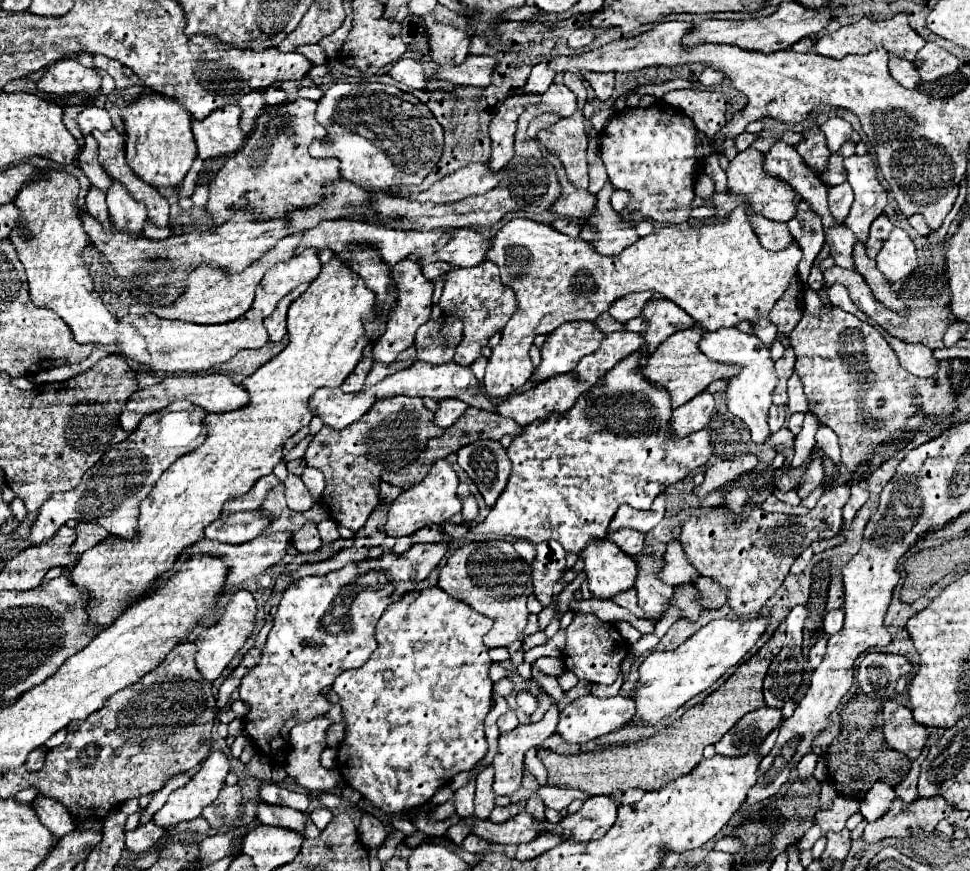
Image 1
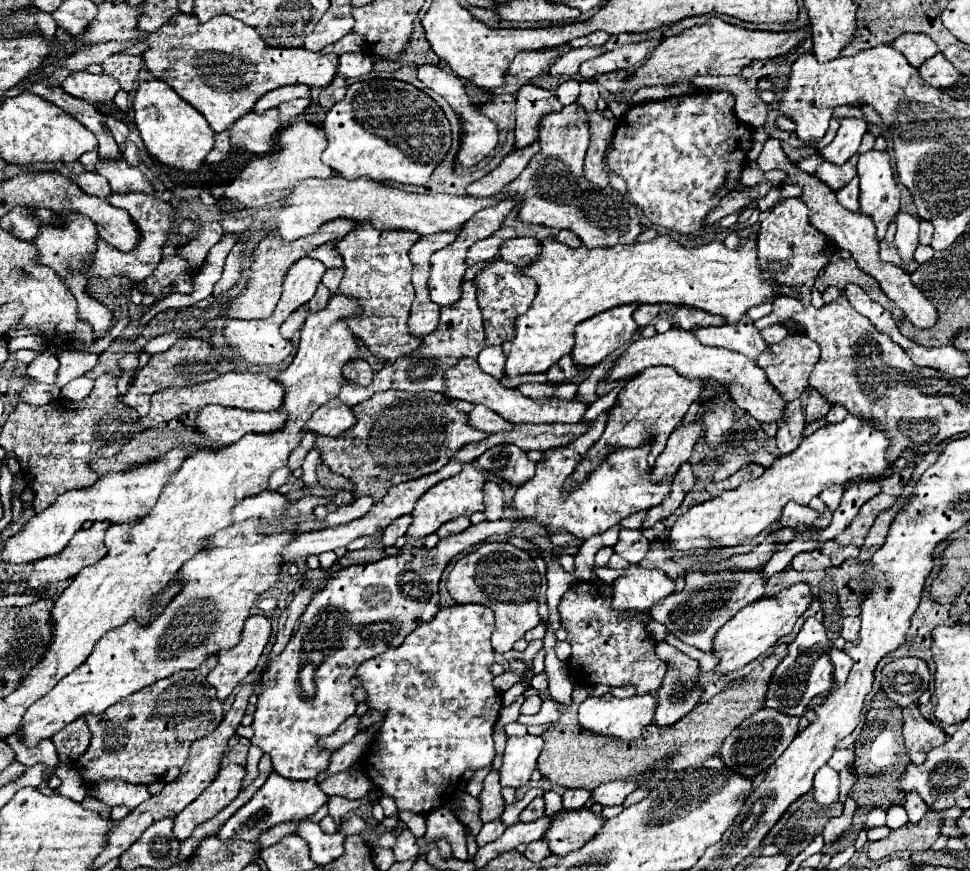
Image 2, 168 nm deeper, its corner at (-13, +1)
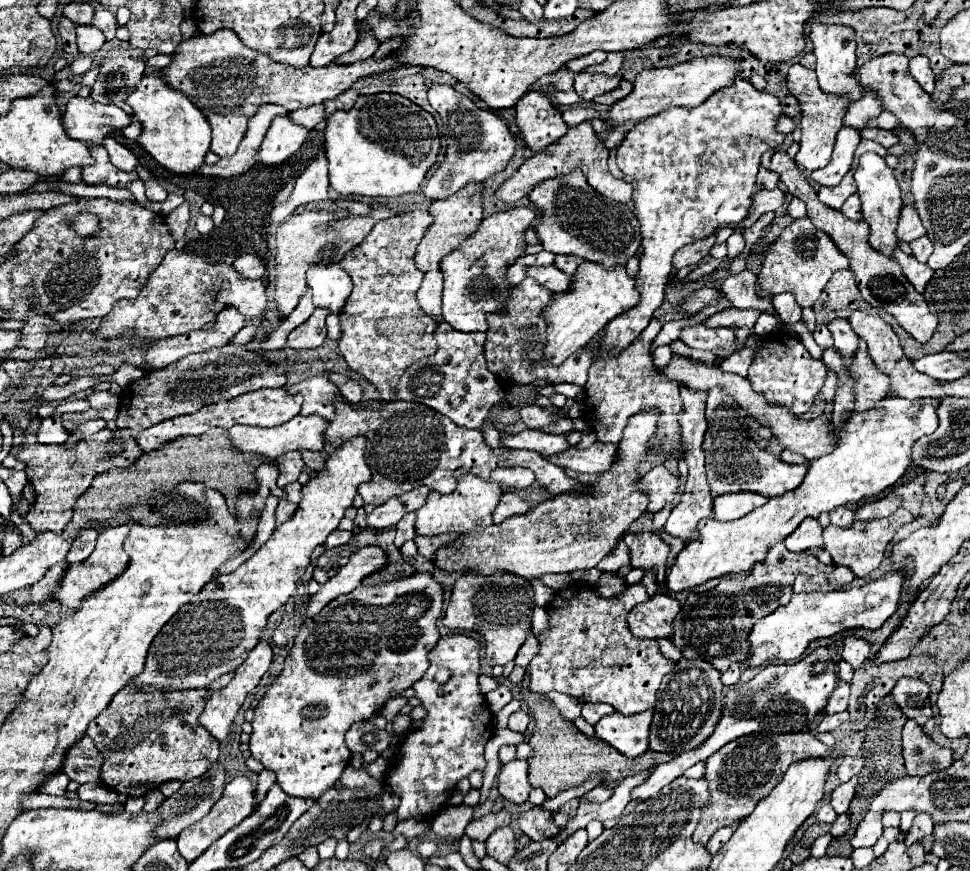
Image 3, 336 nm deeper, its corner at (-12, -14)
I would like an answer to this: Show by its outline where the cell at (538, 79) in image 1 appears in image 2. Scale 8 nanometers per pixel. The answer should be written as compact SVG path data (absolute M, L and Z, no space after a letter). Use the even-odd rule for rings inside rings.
M603 47L571 49L565 55L561 55L559 61L555 61L555 65L551 67L551 75L575 75L575 73L579 73L579 67L583 61L601 57L603 53L607 53L607 49L603 49Z

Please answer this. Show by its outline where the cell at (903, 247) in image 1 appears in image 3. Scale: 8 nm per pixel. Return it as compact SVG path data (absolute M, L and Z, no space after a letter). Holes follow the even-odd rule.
M908 204L902 208L900 212L900 220L898 220L898 228L896 228L896 236L900 244L910 244L918 238L922 238L926 234L918 212Z

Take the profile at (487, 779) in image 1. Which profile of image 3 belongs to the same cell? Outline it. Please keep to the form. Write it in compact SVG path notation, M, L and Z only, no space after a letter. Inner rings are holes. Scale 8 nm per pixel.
M500 810L500 812L490 812L478 820L472 820L468 826L466 826L466 836L472 838L472 840L480 840L480 842L486 842L488 836L502 828L502 826L508 826L510 824L510 814L506 810Z

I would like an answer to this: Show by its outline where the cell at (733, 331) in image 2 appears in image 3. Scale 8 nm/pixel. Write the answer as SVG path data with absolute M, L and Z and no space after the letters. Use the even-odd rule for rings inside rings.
M704 324L688 326L680 332L680 340L688 344L690 348L710 352L718 356L718 352L740 352L742 348L736 348L736 334L730 328L706 328Z

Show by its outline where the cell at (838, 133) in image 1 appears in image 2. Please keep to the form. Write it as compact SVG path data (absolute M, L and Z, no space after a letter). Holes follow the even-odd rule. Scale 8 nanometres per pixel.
M841 119L841 127L835 139L827 147L819 149L819 155L829 163L843 165L857 153L865 131L867 131L867 123L863 119Z

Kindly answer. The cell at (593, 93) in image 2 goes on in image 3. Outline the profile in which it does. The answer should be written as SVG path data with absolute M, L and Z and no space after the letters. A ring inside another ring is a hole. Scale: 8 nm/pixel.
M588 120L576 124L576 126L570 126L566 136L562 136L558 142L546 146L544 150L536 152L534 156L530 156L496 192L496 198L502 200L502 202L516 202L520 198L524 198L536 184L540 184L542 180L548 180L548 178L554 178L558 175L566 175L571 168L582 168L584 176L586 176L588 184L600 192L602 196L606 196L608 200L614 200L614 202L622 202L622 204L628 204L630 198L632 198L632 186L624 180L618 180L610 174L608 170L608 154L610 150L596 138L596 132L592 128L592 124Z

